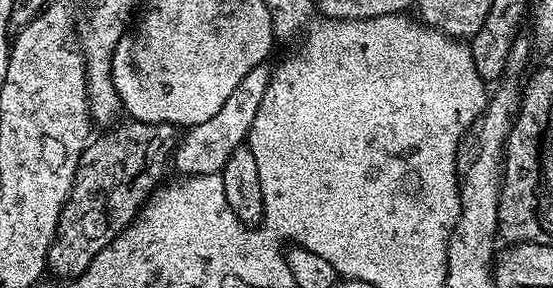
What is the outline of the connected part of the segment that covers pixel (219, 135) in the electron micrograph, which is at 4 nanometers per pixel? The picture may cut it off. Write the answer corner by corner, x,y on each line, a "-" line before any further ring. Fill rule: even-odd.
264,64
253,68
241,79
241,84
233,88
229,100
205,124
197,124
186,131
187,134
178,139
173,155
173,166
180,170
180,175
192,174
222,174
225,160
233,156
239,146
244,145
251,137
253,119
257,116
257,108
261,108
261,100
265,100
265,92
271,83
273,70

